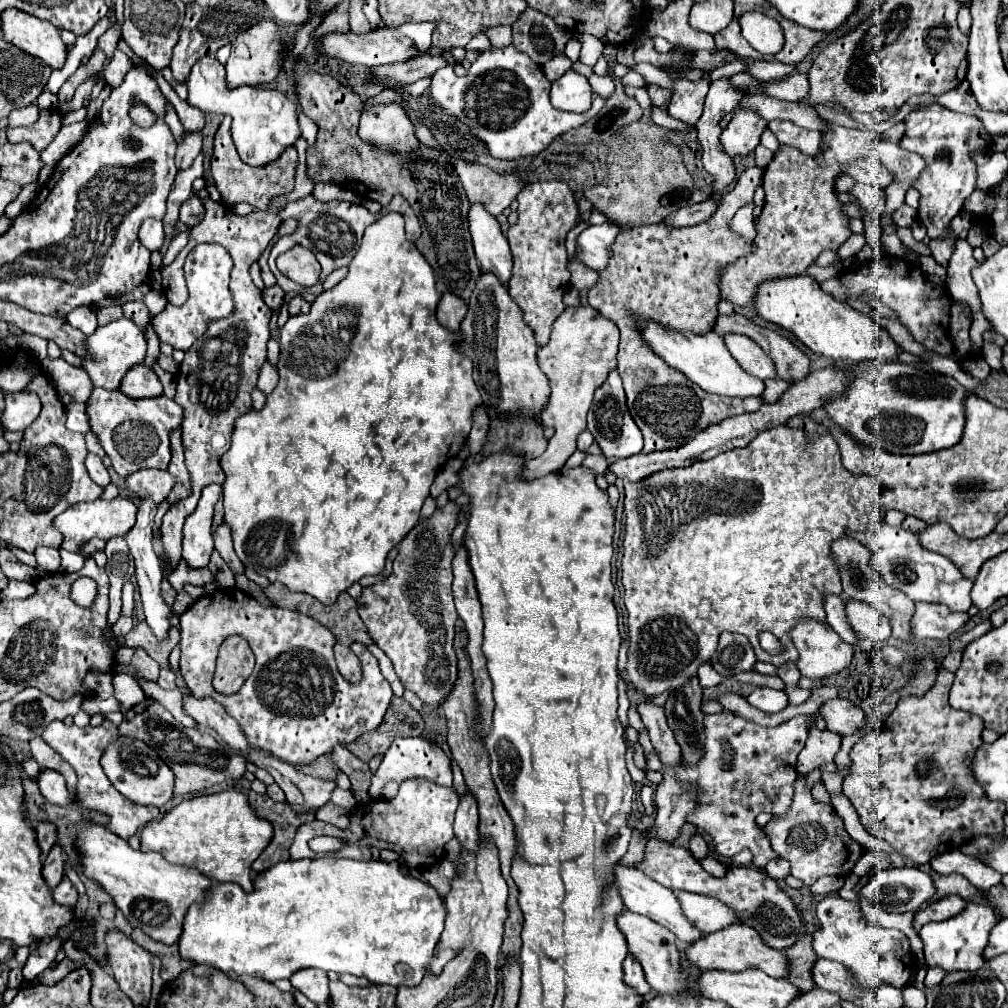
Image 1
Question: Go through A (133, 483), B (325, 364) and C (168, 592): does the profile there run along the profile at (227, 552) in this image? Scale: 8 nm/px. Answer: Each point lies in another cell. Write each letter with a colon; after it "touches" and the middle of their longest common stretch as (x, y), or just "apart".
A: apart
B: touches (233, 545)
C: apart

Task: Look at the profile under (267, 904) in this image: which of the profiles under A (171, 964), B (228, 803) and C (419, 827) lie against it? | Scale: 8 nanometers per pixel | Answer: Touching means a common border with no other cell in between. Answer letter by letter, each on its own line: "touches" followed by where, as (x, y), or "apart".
A: touches (181, 957)
B: touches (239, 885)
C: touches (352, 858)

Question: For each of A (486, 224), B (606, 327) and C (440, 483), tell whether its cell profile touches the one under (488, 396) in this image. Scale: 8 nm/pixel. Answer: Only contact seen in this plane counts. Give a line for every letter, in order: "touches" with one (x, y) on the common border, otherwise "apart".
A: touches (495, 276)
B: touches (547, 378)
C: apart

